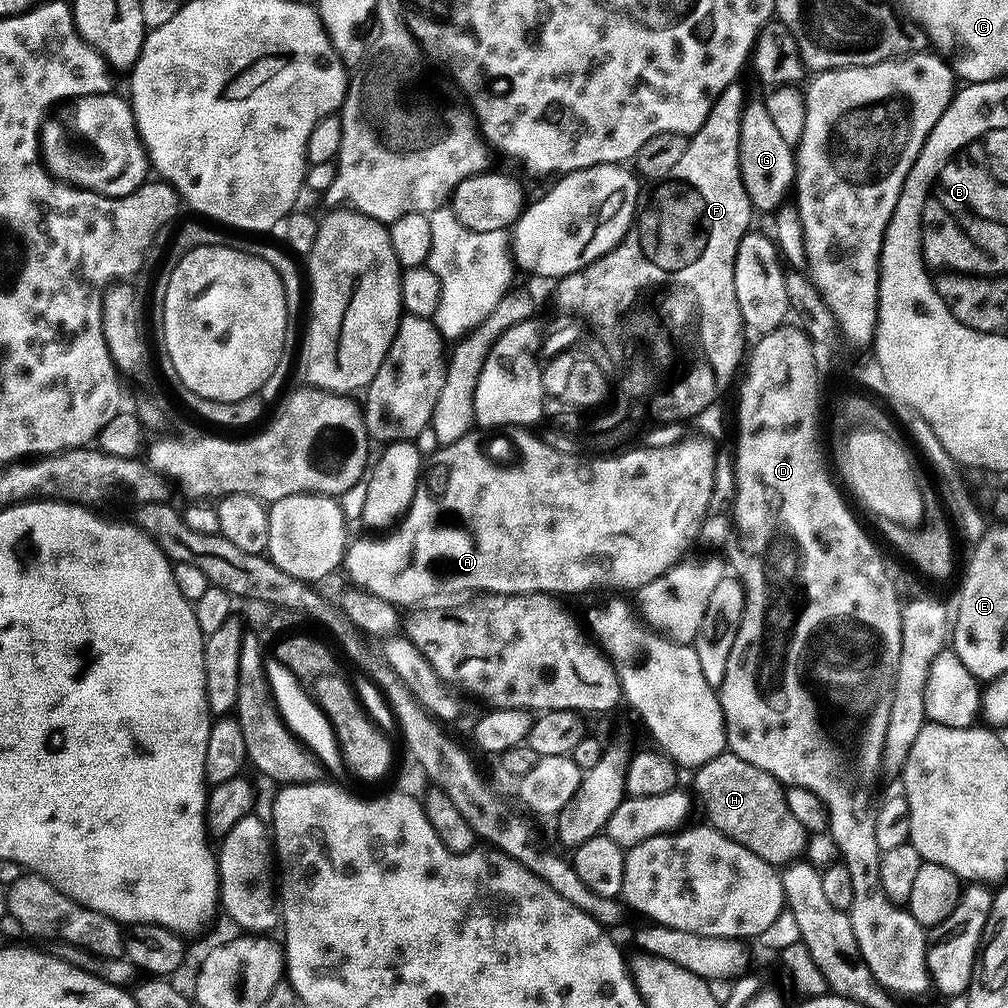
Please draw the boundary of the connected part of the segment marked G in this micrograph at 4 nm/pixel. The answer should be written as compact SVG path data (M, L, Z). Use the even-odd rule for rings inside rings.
M760 98L757 100L749 99L744 105L742 130L740 131L740 177L746 186L746 194L750 198L752 207L757 213L775 213L787 201L784 200L787 196L789 199L796 182L796 158L793 145L786 143L782 134L778 134L774 121L771 120L770 113L766 111L763 99Z

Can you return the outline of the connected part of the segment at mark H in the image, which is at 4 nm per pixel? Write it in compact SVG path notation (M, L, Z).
M721 754L695 769L695 799L704 807L707 823L726 838L746 846L758 858L773 866L787 866L797 859L804 844L809 843L809 833L792 814L784 801L785 789L766 770L742 762L742 758Z

